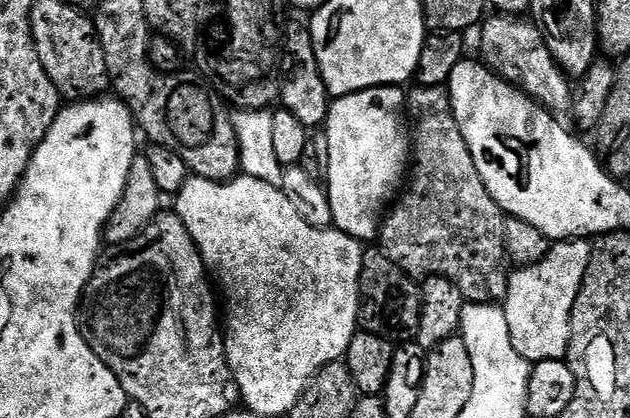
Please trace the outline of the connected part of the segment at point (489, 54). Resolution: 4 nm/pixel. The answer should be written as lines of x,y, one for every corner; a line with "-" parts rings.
522,17
494,18
498,19
487,18
480,27
483,55
481,58
486,66
513,87
529,95
535,103
541,103
547,111
569,112
572,107
571,80
552,57
541,26
534,24
533,27
532,24
525,23
527,20

